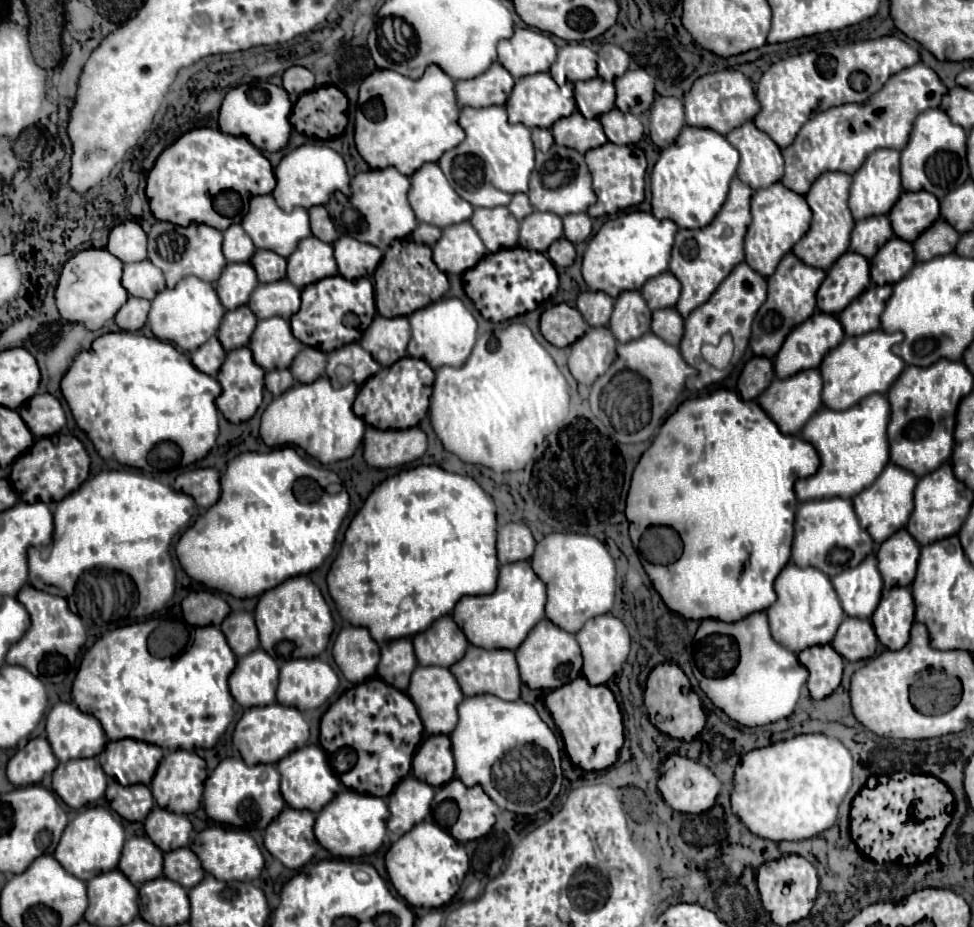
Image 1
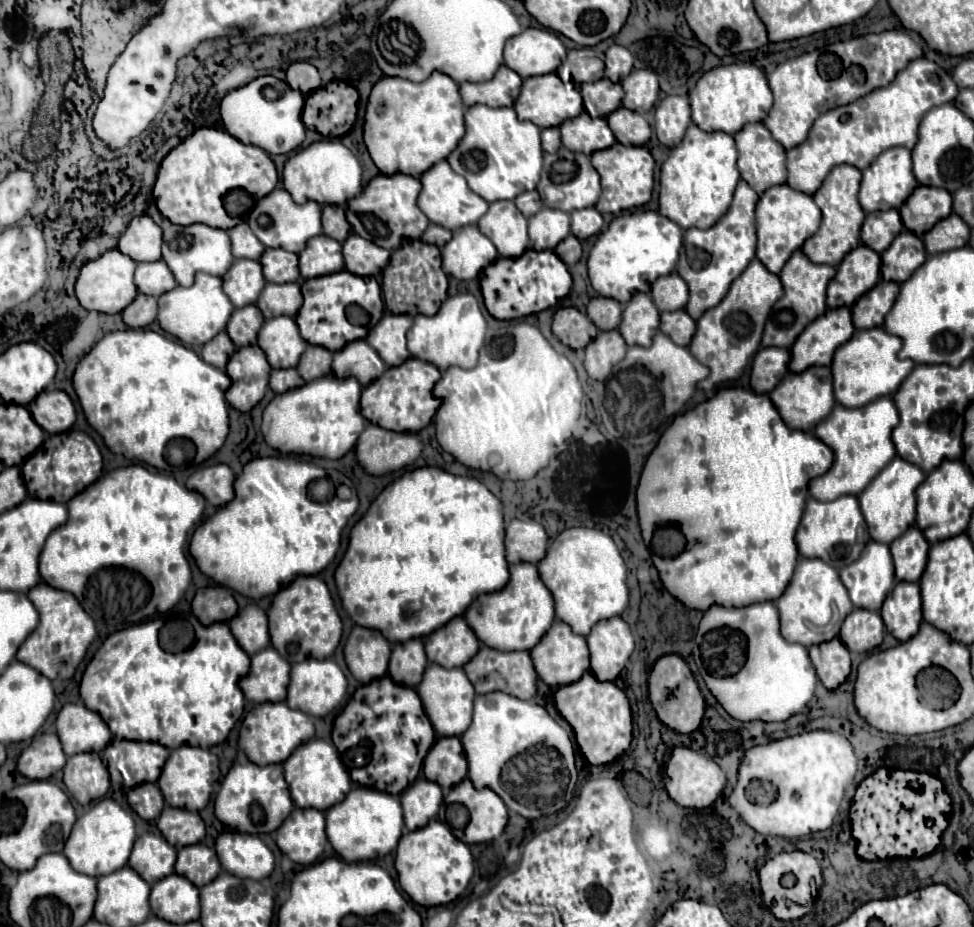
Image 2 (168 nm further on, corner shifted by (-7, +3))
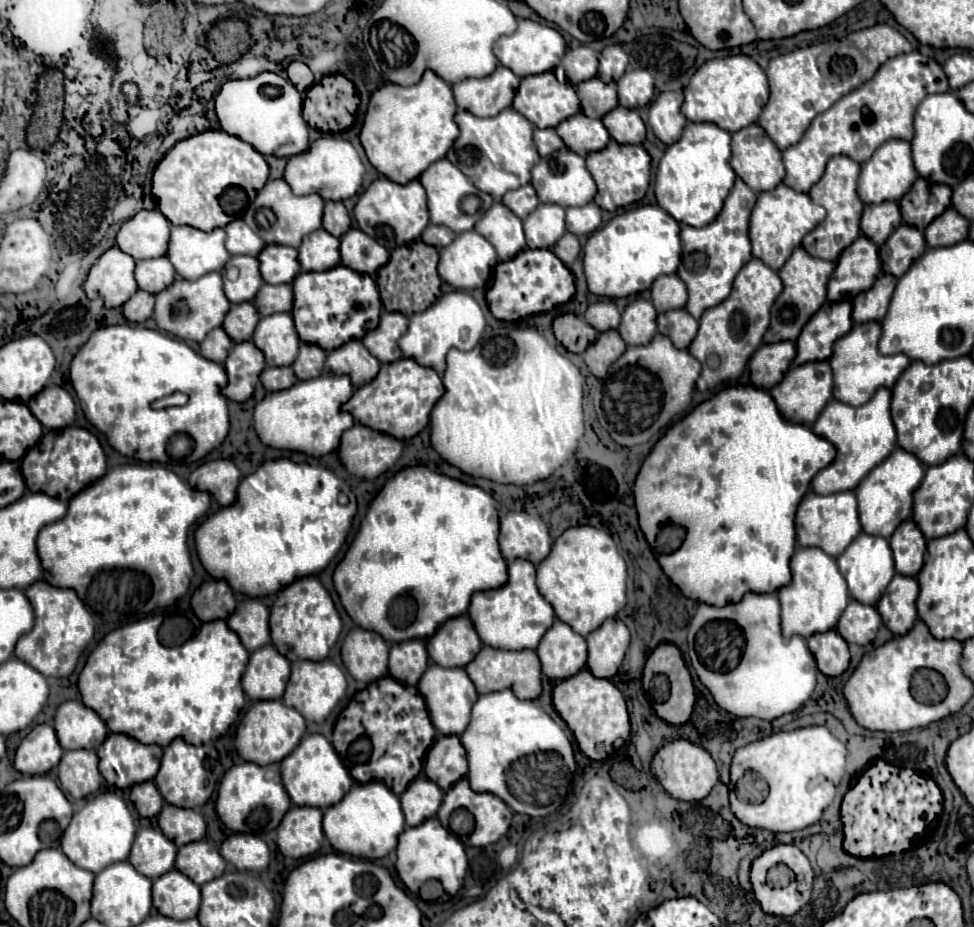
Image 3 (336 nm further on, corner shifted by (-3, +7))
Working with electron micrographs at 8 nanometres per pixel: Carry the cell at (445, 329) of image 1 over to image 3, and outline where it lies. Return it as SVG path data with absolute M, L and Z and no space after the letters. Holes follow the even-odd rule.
M454 290L450 294L440 296L426 312L416 312L414 316L410 316L408 332L400 338L400 350L404 358L418 360L418 364L426 364L426 368L434 368L438 374L442 374L446 370L446 352L450 348L472 350L482 338L484 326L486 326L486 320L478 302L468 292ZM464 328L470 330L468 340L460 338L460 330Z

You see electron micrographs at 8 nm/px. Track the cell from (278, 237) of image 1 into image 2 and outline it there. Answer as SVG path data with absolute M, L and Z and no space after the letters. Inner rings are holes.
M276 188L270 192L270 196L264 196L258 200L254 210L248 214L248 226L252 232L258 236L258 240L268 246L268 248L282 248L288 252L300 252L306 244L308 238L314 238L322 234L322 224L320 224L320 214L322 206L314 202L306 202L302 206L294 204L292 196L284 188Z

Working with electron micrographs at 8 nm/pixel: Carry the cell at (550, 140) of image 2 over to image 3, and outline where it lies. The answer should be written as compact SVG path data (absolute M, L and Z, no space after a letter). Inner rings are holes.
M534 128L534 146L538 150L540 156L548 156L550 152L556 152L564 146L564 142L560 140L560 136L556 134L554 128Z

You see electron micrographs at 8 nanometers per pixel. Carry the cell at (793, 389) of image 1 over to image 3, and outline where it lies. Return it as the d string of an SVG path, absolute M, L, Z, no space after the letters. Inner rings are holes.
M810 362L802 366L794 366L786 372L784 380L776 384L770 394L774 396L782 416L790 422L800 422L800 424L812 424L818 418L818 412L826 406L826 402L832 396L832 370L828 362Z

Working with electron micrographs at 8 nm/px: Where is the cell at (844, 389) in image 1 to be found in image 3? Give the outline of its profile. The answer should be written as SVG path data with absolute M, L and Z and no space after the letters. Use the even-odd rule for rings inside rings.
M878 322L870 324L854 324L854 328L834 344L834 356L830 358L830 366L834 372L834 398L844 404L866 404L870 396L878 388L892 388L894 380L906 370L910 364L908 356L894 354L894 356L882 356L878 352L878 340L882 334L882 326Z

